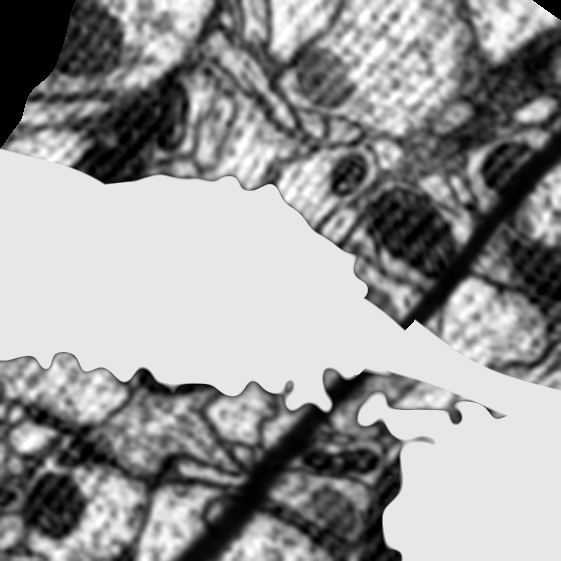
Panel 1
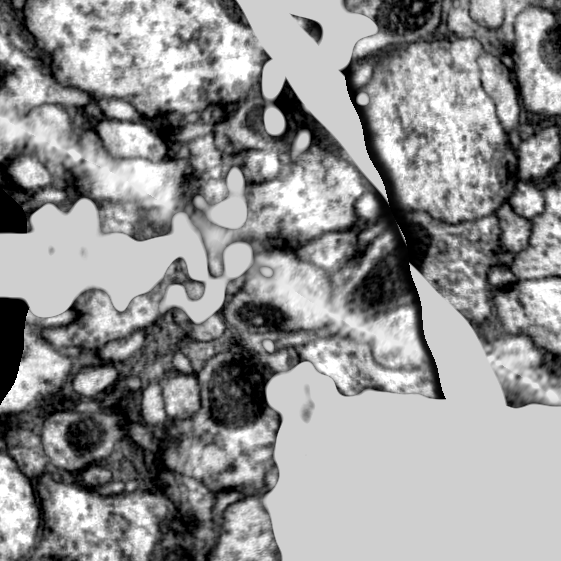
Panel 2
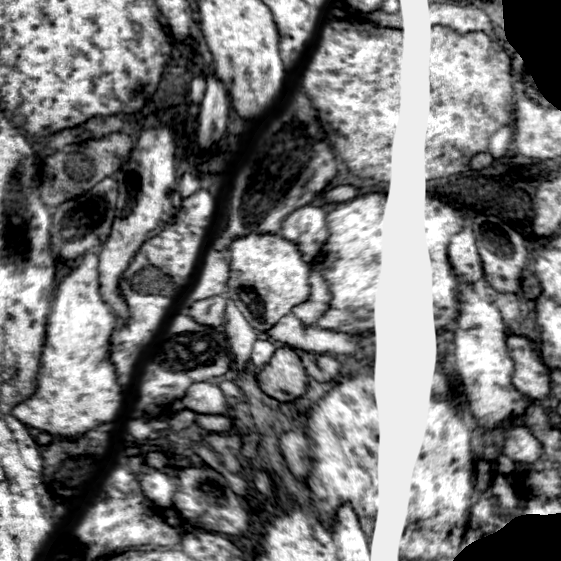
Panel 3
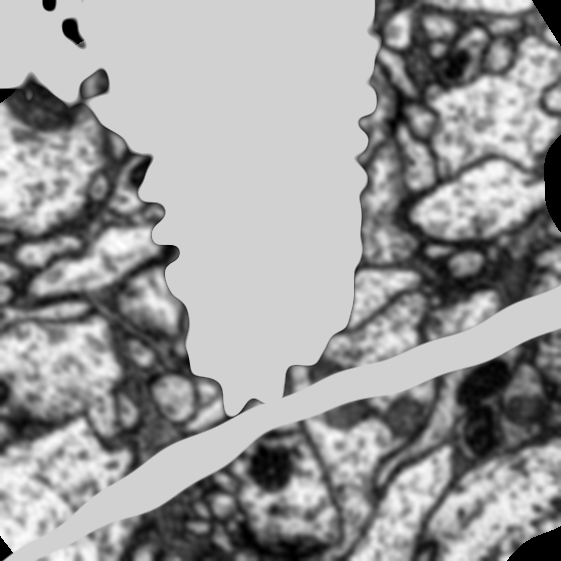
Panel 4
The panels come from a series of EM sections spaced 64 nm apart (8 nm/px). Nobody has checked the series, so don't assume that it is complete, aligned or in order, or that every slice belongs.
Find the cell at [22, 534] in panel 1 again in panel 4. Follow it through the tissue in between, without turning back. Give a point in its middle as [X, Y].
[497, 59]

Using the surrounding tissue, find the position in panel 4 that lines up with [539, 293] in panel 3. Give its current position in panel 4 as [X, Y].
[87, 193]

